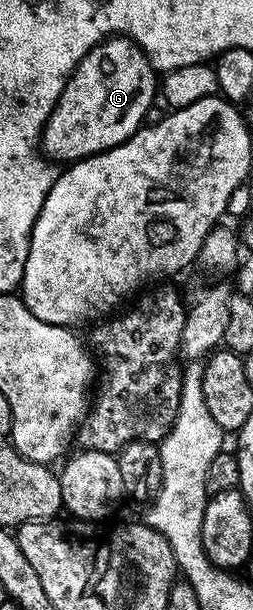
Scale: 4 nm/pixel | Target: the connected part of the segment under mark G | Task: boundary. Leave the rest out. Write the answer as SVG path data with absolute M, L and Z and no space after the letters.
M107 37L102 42L97 43L87 55L78 62L78 68L75 69L74 74L66 83L65 89L62 91L62 96L58 99L58 106L54 108L53 113L50 114L50 119L46 122L44 134L40 140L40 147L43 152L51 160L59 161L58 159L66 159L65 161L77 161L79 159L86 159L90 155L98 155L101 151L112 149L116 145L126 142L139 127L143 126L146 114L150 111L150 106L153 105L154 99L156 103L156 92L160 87L160 79L156 74L156 68L153 63L142 63L142 58L146 56L146 52L129 37Z

